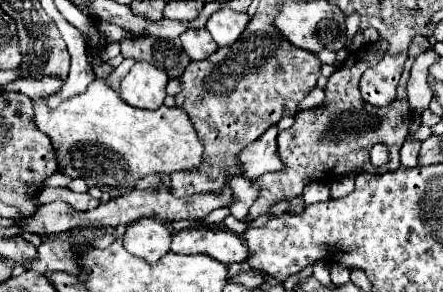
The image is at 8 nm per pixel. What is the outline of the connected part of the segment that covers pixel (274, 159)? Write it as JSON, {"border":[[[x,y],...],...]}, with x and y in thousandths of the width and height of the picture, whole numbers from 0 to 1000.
{"border":[[[625,432],[607,438],[589,473],[580,473],[571,493],[562,493],[562,507],[544,521],[540,555],[553,610],[571,616],[585,610],[589,596],[625,589],[643,568],[625,521],[625,452],[630,452]]]}

